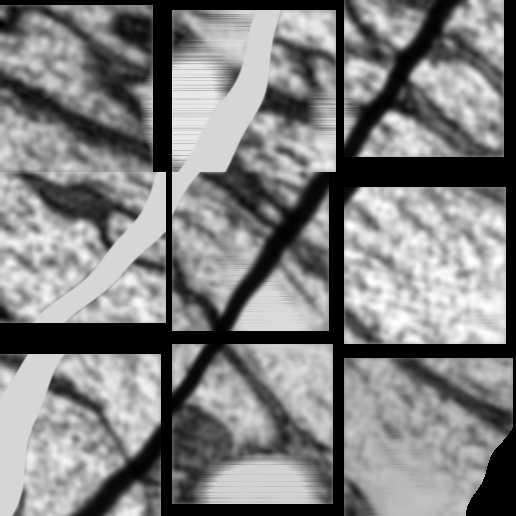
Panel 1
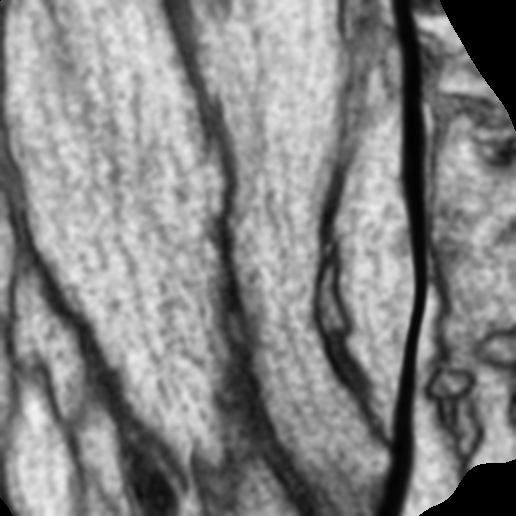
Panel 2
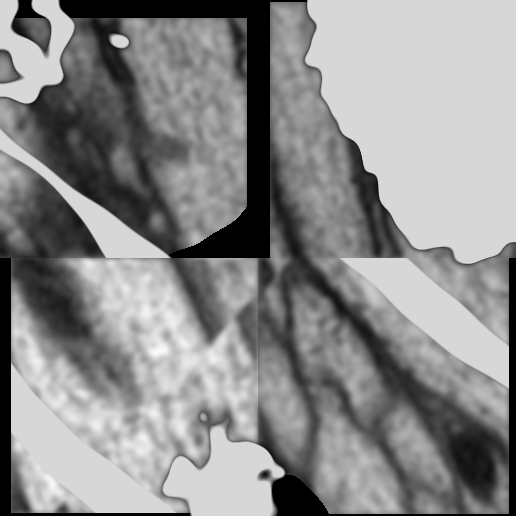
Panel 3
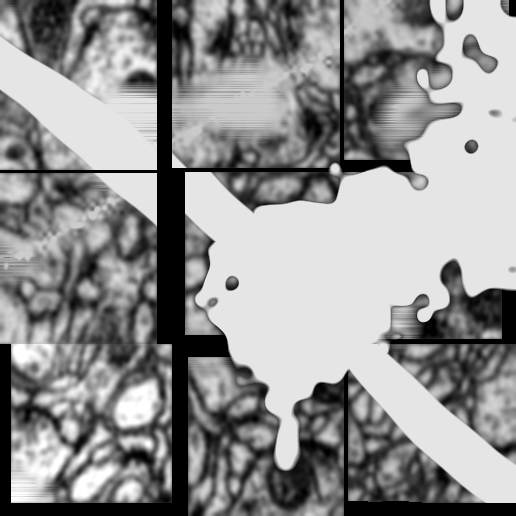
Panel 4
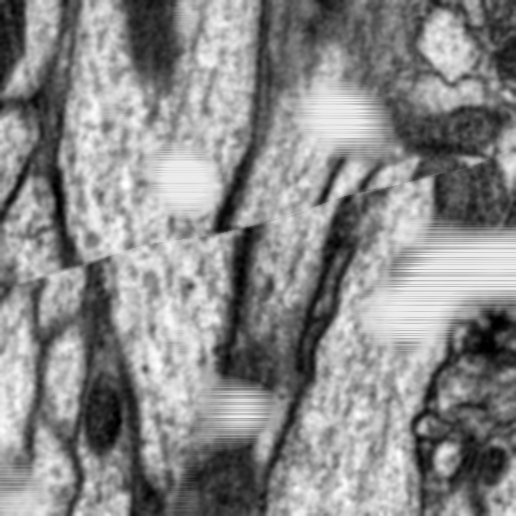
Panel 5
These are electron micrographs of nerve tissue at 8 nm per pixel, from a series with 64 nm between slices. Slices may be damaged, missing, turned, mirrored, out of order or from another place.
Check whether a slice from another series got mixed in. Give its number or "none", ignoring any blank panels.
4

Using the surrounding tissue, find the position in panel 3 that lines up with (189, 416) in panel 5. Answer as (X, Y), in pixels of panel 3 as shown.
(30, 188)

